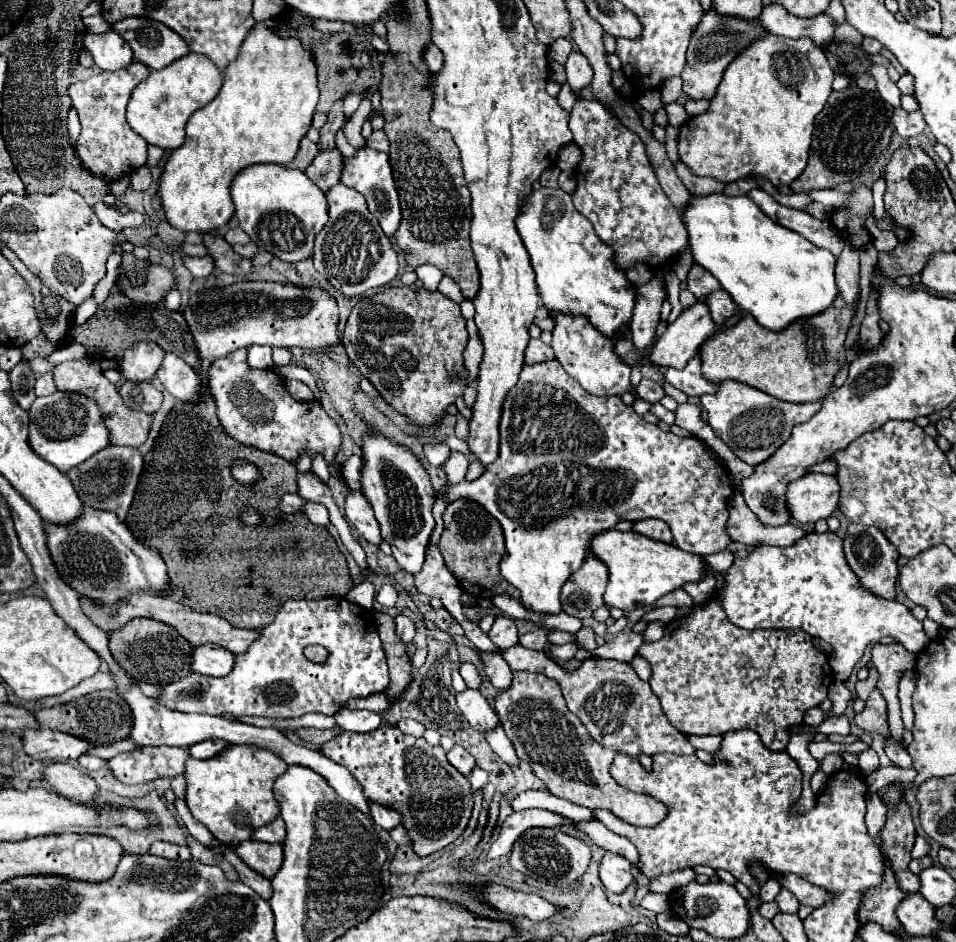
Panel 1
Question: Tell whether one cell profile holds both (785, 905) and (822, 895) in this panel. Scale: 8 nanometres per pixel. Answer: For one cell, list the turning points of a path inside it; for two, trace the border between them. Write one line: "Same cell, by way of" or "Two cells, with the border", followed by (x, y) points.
Two cells, with the border (781, 887), (790, 890), (790, 892), (794, 894), (794, 896), (798, 899), (798, 902), (801, 905)

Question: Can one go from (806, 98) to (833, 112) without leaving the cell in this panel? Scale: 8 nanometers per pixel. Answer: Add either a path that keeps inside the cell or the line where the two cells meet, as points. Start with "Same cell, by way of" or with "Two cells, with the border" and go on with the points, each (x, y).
Two cells, with the border (793, 181), (800, 174), (803, 174), (803, 171), (806, 169), (816, 116), (824, 109), (833, 91)

